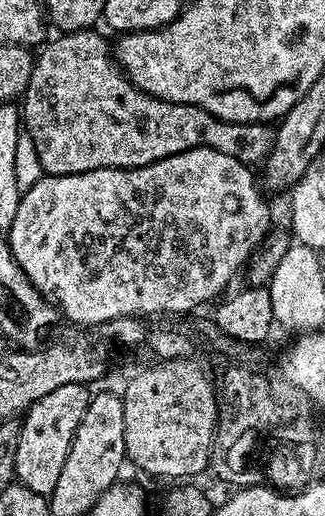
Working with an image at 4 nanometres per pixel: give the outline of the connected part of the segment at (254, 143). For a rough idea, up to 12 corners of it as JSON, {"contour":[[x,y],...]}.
{"contour":[[96,29],[50,37],[23,95],[46,175],[210,146],[264,163],[274,127],[164,102]]}

